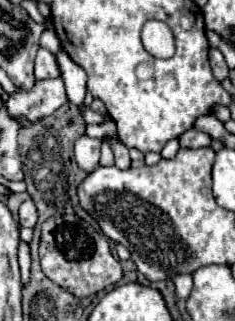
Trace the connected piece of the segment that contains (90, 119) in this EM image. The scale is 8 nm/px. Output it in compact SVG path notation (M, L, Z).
M81 106L81 110L83 110L83 114L85 114L85 122L87 122L87 124L103 124L103 122L111 120L109 114L97 114L97 112L91 112L87 106Z

